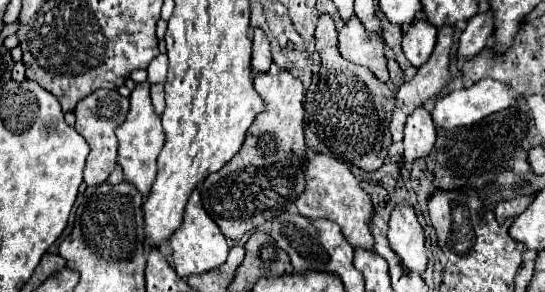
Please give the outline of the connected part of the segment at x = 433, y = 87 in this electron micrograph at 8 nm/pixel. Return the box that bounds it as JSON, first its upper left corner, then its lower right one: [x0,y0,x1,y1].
[390,25,454,141]

